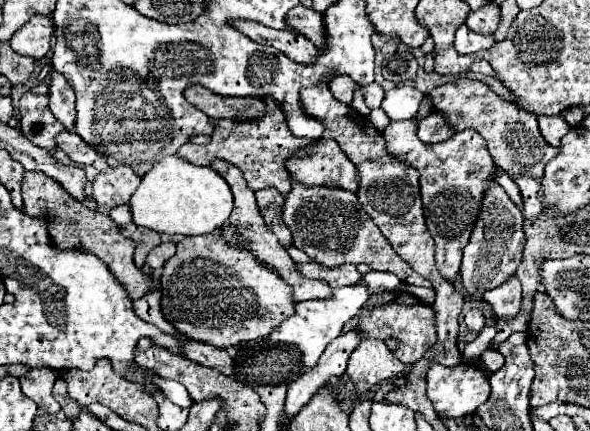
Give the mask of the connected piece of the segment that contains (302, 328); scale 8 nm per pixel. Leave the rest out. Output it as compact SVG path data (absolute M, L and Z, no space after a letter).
M368 271L366 275L362 275L358 285L334 289L334 295L330 299L310 299L310 301L296 303L296 313L292 317L288 317L288 321L282 321L282 325L276 327L270 333L268 341L270 343L294 345L302 353L302 363L304 363L302 371L308 371L310 367L314 367L318 363L322 351L330 345L330 341L342 333L344 323L360 313L360 309L364 307L368 297L372 297L372 293L394 291L394 289L400 289L400 287L402 287L402 281L398 277L394 277L392 273Z

